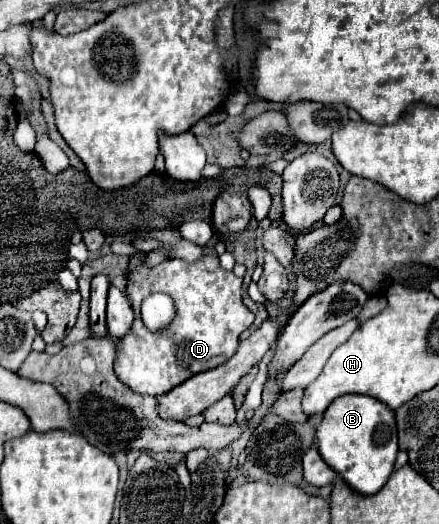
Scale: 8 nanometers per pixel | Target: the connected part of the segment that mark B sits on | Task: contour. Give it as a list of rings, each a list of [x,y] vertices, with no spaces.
[[[341,396],[325,410],[317,426],[317,450],[325,464],[355,492],[377,494],[389,480],[397,456],[395,412],[371,396]]]

